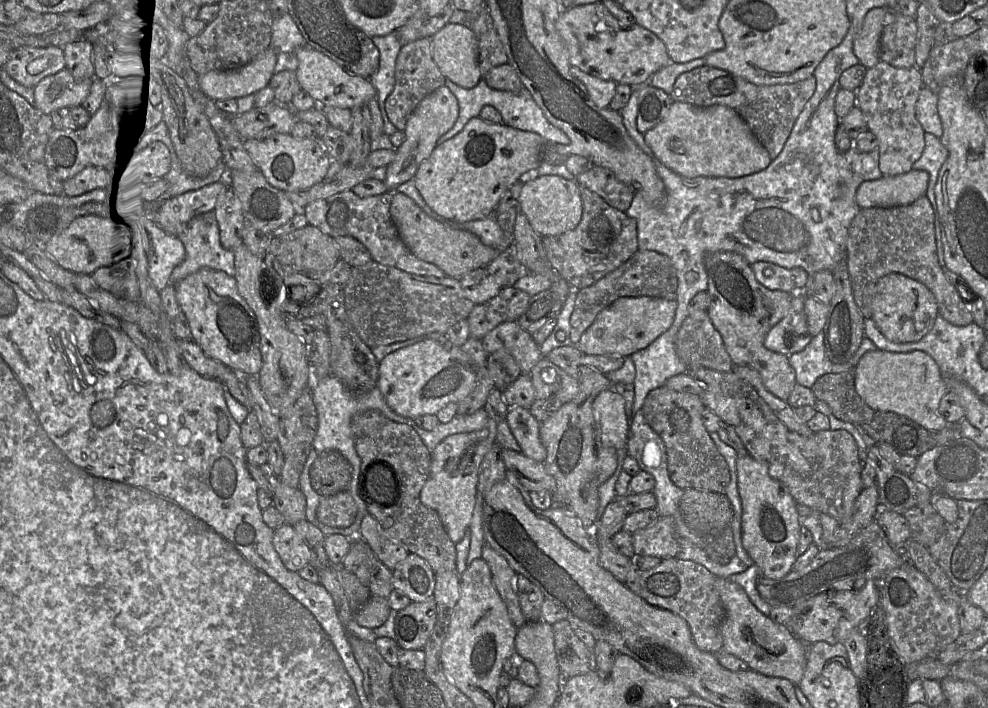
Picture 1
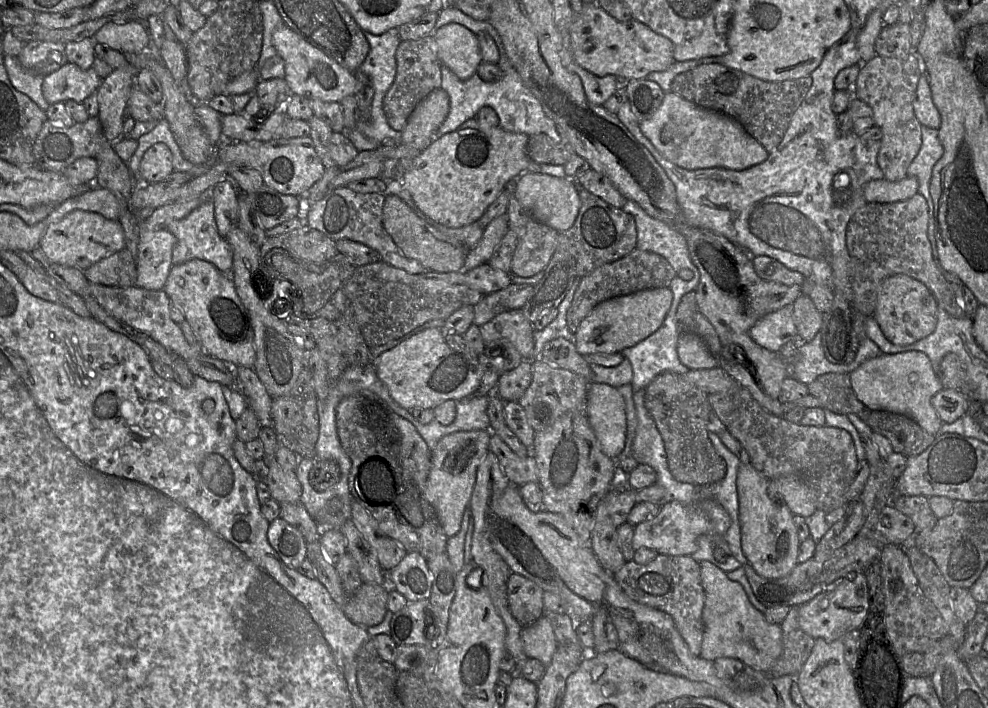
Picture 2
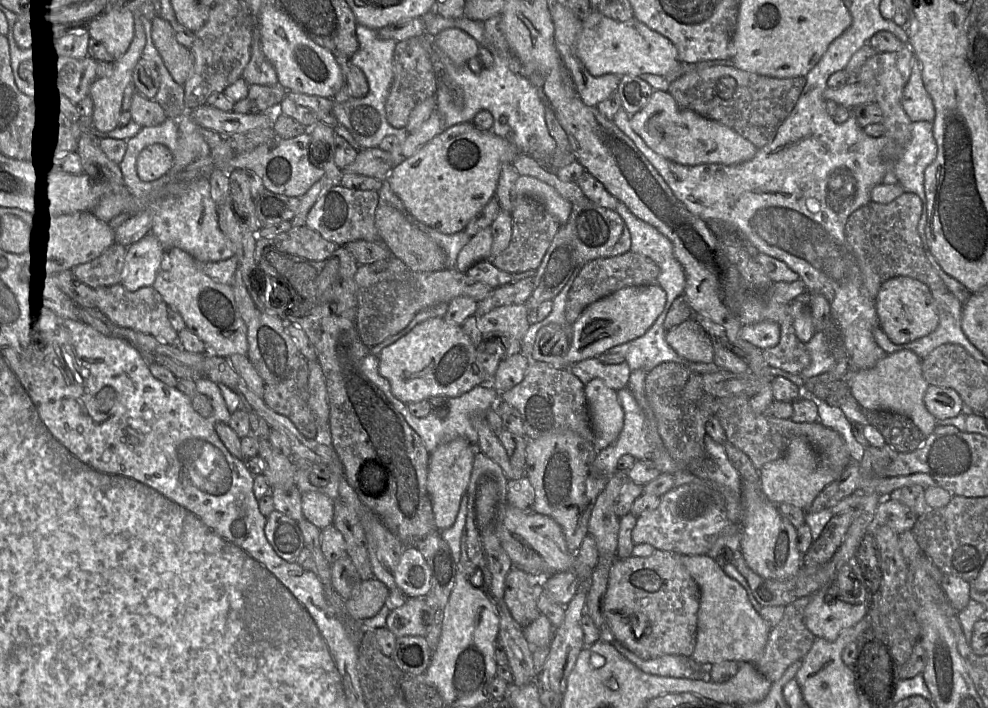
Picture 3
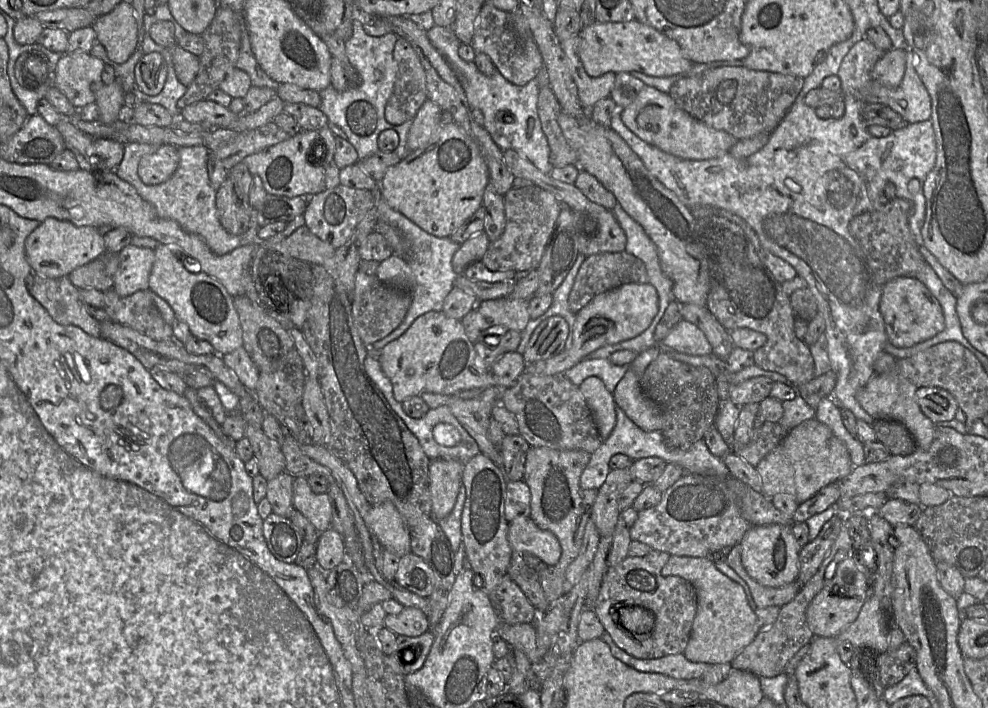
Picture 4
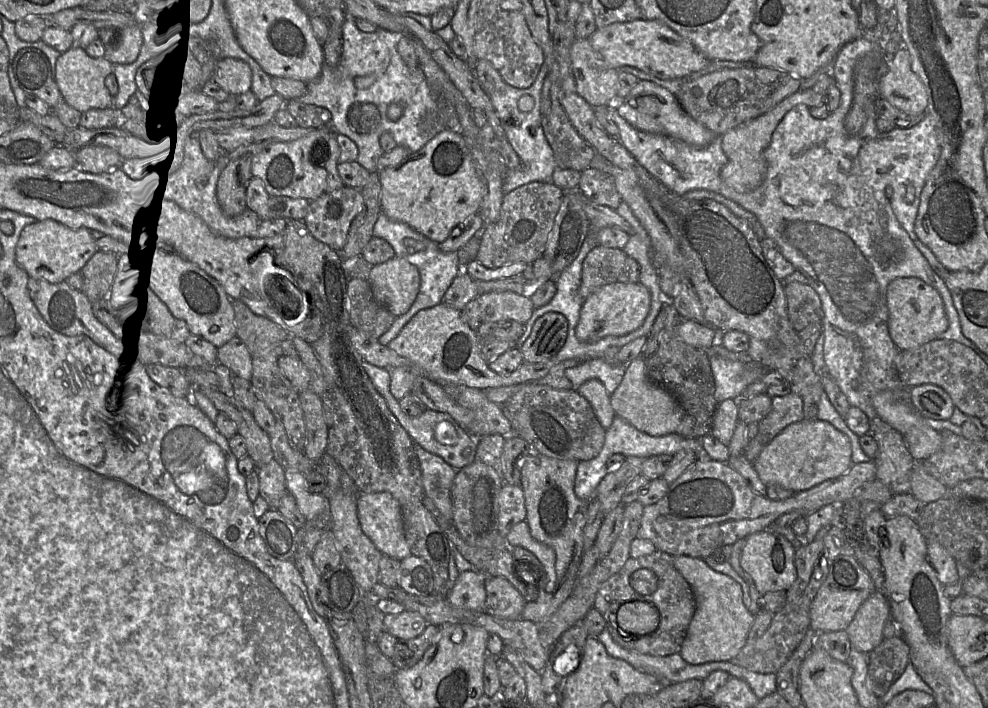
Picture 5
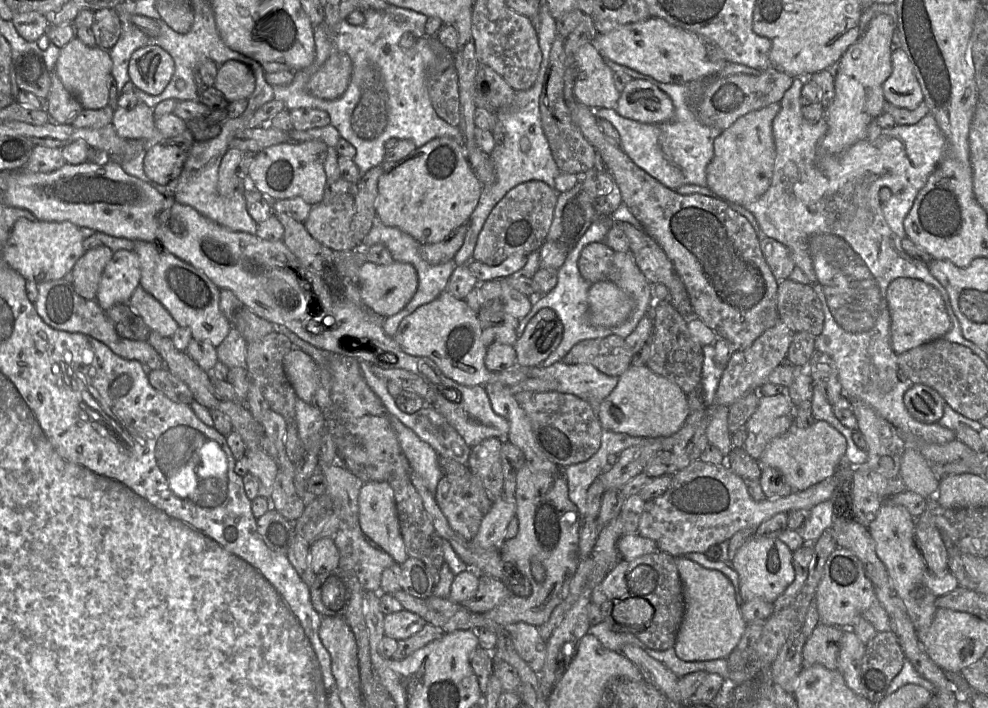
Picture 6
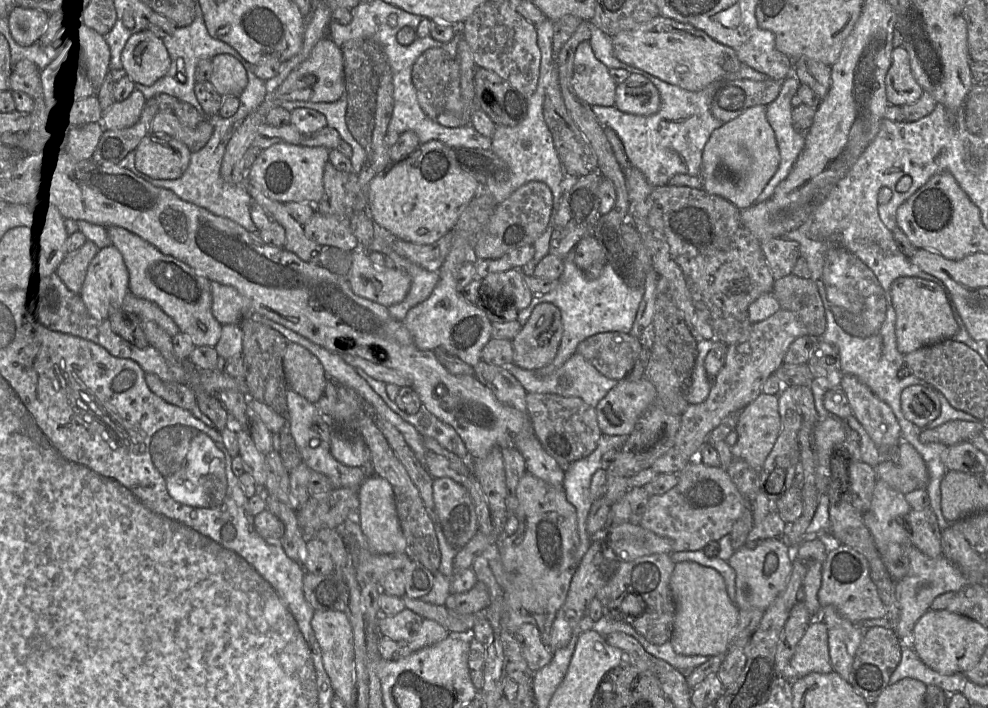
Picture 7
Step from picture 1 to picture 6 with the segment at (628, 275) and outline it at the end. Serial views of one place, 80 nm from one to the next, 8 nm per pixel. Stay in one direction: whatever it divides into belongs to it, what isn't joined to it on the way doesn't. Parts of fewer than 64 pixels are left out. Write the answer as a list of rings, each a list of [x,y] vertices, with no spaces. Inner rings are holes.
[[[604,241],[586,245],[579,256],[578,267],[582,277],[591,285],[607,280],[613,265],[613,251]]]

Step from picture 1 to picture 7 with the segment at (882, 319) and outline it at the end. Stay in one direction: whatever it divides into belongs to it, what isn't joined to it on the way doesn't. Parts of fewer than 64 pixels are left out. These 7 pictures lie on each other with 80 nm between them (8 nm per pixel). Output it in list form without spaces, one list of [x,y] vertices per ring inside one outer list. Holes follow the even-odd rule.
[[[900,277],[891,285],[896,312],[897,348],[903,355],[924,346],[952,339],[959,331],[945,291],[935,282],[919,277]]]

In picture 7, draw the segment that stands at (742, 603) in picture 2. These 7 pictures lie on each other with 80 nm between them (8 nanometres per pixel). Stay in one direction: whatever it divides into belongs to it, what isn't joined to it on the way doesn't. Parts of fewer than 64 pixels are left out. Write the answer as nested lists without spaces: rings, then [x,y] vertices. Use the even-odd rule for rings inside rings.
[[[678,562],[670,578],[670,589],[676,606],[670,638],[674,651],[685,656],[724,655],[735,638],[739,608],[729,598],[722,575],[696,562]]]

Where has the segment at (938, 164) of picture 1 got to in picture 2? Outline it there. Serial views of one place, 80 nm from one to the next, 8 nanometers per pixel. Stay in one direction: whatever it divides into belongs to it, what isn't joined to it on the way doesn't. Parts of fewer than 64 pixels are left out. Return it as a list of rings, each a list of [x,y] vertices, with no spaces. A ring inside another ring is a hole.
[[[922,126],[921,137],[921,148],[907,169],[907,176],[915,177],[918,180],[918,193],[926,199],[929,208],[929,218],[934,219],[934,206],[929,186],[932,169],[942,157],[944,149],[938,138],[938,129]]]

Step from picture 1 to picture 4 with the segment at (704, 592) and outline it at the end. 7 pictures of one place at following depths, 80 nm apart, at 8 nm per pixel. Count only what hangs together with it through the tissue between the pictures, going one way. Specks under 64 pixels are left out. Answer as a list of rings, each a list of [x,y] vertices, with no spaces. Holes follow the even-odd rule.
[[[652,549],[645,556],[627,556],[619,564],[609,567],[601,584],[600,592],[594,605],[594,611],[604,631],[614,643],[638,659],[657,659],[666,655],[684,652],[692,630],[697,611],[697,594],[693,585],[680,576],[664,576],[662,569],[670,559],[667,552]],[[616,604],[641,606],[653,612],[655,624],[653,634],[645,641],[638,641],[621,623],[615,623],[610,609]]]

